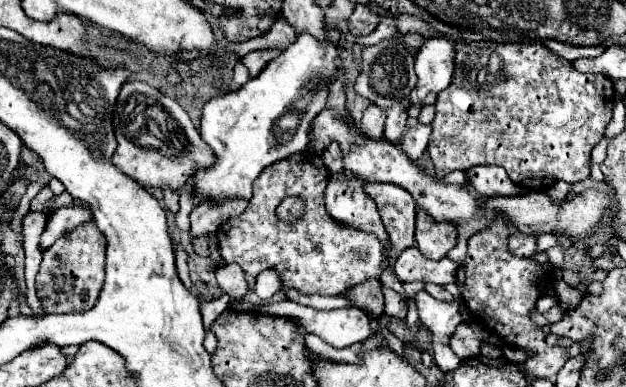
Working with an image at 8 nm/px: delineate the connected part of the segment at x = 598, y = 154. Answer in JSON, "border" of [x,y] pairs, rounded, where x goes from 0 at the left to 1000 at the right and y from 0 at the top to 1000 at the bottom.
{"border":[[[962,354],[962,364],[946,385],[946,432],[958,437],[962,416],[968,411],[968,380],[971,380],[971,370],[974,370],[974,359],[971,354]]]}

